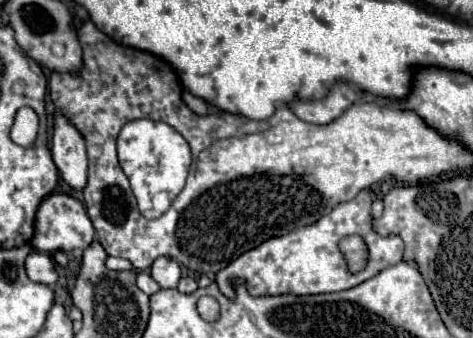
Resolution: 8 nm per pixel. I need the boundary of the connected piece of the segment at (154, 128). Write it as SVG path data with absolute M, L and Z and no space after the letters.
M145 118L133 120L123 126L117 138L117 150L119 164L131 182L139 212L149 220L159 218L163 212L167 212L171 202L185 186L185 178L191 166L191 152L187 140L169 124Z

